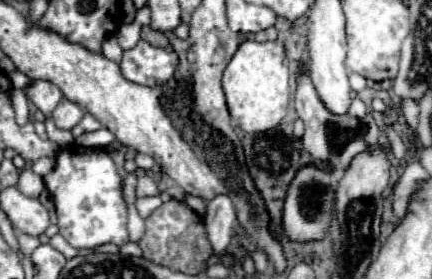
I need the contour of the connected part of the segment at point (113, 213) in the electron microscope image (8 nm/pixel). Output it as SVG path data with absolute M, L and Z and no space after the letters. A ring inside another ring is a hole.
M67 145L55 157L55 169L43 177L57 211L59 233L75 249L93 249L105 243L125 245L127 237L127 203L123 197L123 179L105 149Z

